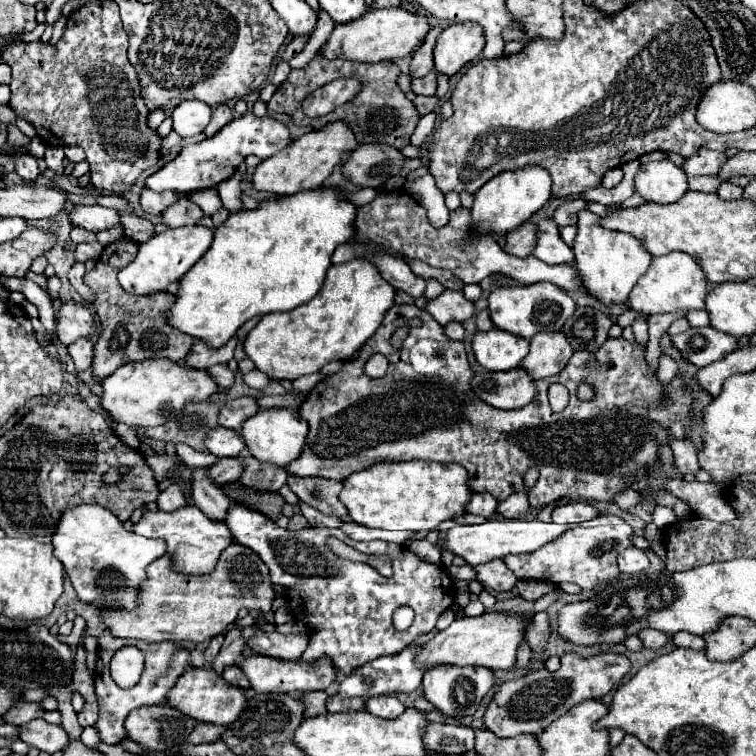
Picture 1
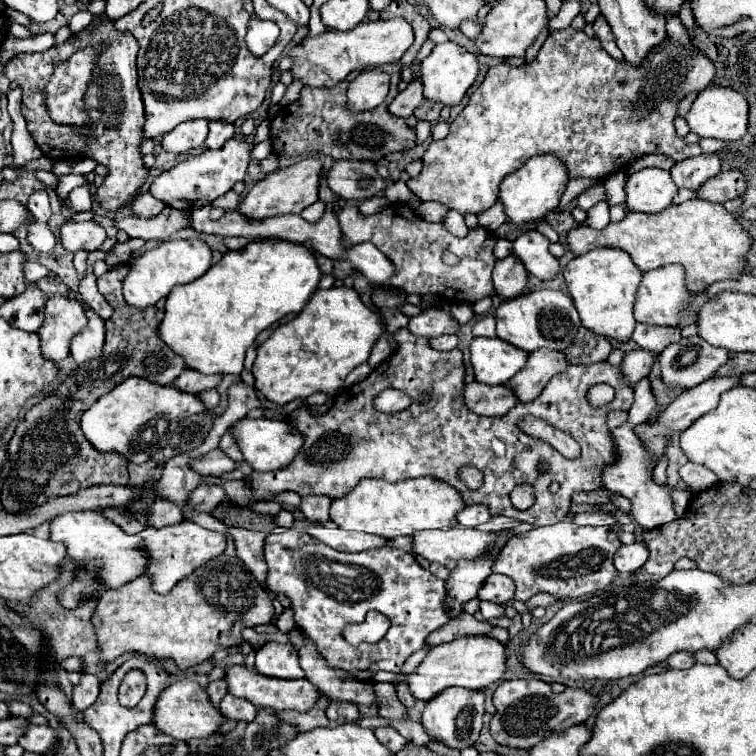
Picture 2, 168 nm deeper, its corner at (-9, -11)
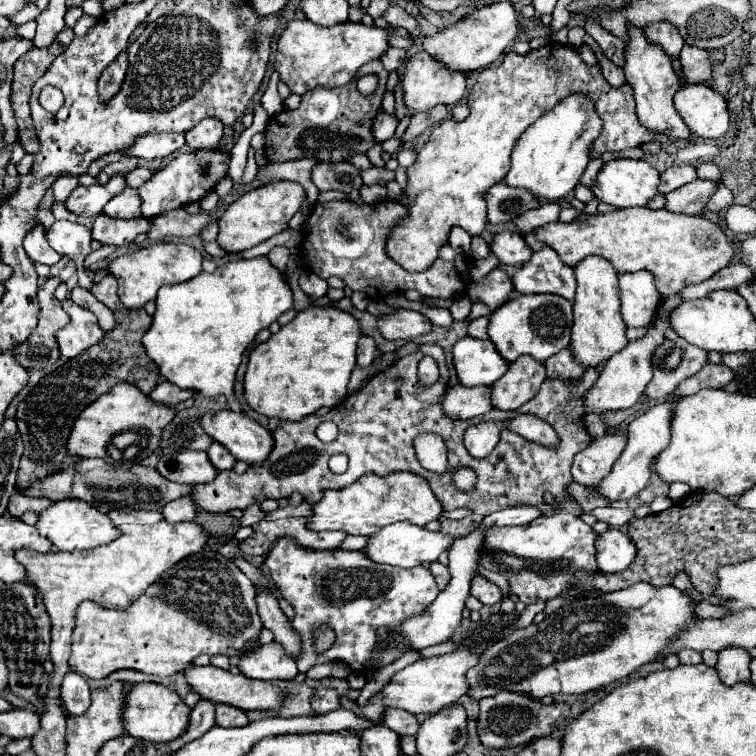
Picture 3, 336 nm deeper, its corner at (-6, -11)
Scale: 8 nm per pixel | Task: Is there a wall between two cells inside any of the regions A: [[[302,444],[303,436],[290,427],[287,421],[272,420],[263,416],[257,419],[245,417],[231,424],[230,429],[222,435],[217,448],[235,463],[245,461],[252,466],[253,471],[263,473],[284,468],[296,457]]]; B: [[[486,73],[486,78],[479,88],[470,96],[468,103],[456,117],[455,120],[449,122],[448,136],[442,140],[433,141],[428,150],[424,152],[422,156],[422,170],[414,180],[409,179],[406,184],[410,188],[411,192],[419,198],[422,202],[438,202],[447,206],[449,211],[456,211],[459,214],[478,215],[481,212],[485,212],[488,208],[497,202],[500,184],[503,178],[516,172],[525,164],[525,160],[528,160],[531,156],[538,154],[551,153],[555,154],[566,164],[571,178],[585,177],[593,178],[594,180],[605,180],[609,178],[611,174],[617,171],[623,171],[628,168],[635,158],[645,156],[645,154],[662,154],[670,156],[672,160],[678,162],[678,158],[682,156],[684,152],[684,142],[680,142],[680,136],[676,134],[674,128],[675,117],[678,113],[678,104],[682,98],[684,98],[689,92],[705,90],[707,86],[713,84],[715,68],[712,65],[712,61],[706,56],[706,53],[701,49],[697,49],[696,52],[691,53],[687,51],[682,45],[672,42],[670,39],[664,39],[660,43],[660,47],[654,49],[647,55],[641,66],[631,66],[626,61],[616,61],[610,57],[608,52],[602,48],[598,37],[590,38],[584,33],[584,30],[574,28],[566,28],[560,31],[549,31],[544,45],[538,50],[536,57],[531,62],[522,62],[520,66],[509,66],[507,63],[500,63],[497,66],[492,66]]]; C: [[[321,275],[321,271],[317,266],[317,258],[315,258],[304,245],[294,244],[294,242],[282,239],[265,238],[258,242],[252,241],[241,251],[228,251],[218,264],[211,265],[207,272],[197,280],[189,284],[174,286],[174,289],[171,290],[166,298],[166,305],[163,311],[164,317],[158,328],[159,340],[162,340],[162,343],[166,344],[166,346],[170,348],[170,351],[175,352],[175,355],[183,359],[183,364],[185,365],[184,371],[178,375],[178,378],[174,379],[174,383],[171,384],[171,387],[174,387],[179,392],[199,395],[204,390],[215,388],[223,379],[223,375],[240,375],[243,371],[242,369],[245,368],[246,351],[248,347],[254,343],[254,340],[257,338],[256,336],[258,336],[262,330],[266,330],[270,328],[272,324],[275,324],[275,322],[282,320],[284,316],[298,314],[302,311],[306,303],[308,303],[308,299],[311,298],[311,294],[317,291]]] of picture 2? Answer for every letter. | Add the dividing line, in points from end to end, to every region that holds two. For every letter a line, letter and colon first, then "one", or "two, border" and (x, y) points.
A: two, border (229, 430), (236, 445), (244, 460)
B: one
C: two, border (185, 369), (189, 367), (203, 374), (222, 375)

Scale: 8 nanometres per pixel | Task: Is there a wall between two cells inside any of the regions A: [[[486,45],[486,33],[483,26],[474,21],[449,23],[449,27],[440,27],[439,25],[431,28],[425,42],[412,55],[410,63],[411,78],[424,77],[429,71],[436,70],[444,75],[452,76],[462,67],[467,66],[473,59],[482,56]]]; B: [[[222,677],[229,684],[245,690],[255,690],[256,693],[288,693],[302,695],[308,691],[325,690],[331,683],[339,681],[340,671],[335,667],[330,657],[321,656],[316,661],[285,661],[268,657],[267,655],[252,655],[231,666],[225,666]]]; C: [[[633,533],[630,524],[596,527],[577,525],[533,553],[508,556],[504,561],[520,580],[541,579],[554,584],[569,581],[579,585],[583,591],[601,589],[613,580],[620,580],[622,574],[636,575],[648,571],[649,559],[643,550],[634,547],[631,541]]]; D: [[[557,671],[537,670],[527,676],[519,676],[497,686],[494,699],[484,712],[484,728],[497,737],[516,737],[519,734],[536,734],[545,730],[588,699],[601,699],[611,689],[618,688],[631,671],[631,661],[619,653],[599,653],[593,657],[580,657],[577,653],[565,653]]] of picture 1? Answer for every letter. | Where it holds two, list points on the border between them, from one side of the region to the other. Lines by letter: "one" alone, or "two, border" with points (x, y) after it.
A: two, border (443, 28), (435, 41), (432, 51), (434, 69)
B: two, border (237, 664), (248, 678), (250, 689)
C: two, border (633, 547), (627, 548), (616, 559), (617, 568), (621, 574)
D: one

